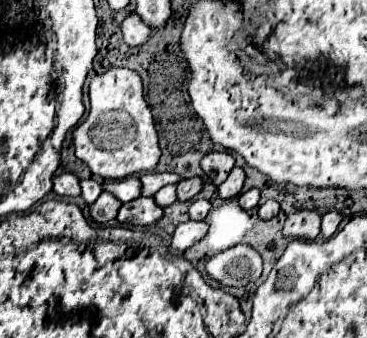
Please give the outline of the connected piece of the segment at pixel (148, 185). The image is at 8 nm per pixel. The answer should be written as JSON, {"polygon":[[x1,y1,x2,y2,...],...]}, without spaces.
{"polygon":[[144,173,140,175,140,181,142,181,142,195,154,197,158,189,170,183,180,183,182,177,176,173]]}

